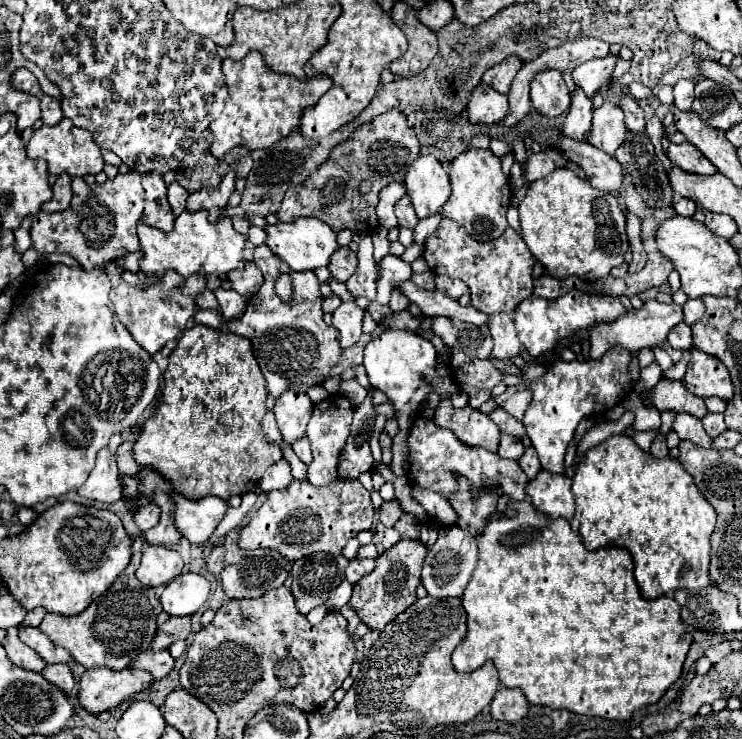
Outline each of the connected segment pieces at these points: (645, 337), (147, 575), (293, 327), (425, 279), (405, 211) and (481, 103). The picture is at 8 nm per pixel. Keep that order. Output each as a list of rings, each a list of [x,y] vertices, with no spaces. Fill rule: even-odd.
[[[650,300],[642,306],[642,310],[632,310],[624,316],[620,316],[620,320],[612,322],[612,324],[598,324],[596,328],[590,330],[590,358],[598,359],[602,354],[612,346],[612,344],[620,344],[622,348],[628,348],[630,352],[636,352],[640,348],[650,348],[656,344],[662,344],[668,336],[668,332],[680,324],[684,318],[682,314],[682,306],[678,304],[662,304],[656,300]]]
[[[146,546],[136,578],[144,586],[164,586],[182,572],[182,556],[164,546]]]
[[[254,248],[254,262],[256,262],[256,264],[258,264],[258,256],[262,256],[262,258],[266,256],[266,258],[262,260],[262,262],[264,262],[264,264],[262,264],[264,268],[260,266],[260,270],[262,270],[262,274],[264,274],[264,284],[260,286],[260,290],[258,290],[258,294],[256,294],[254,298],[250,298],[250,300],[248,300],[248,308],[246,308],[246,312],[244,312],[244,316],[240,316],[240,320],[232,320],[232,322],[226,322],[226,324],[228,324],[228,330],[230,330],[230,332],[234,332],[234,334],[238,334],[238,336],[244,336],[244,338],[248,338],[248,340],[252,342],[252,350],[254,350],[254,356],[256,356],[256,360],[258,360],[258,364],[260,364],[260,368],[262,368],[262,374],[264,374],[264,378],[266,378],[266,384],[268,384],[268,392],[270,392],[270,394],[272,394],[274,398],[278,398],[278,396],[280,396],[282,392],[286,392],[286,390],[296,390],[296,392],[306,392],[306,390],[308,390],[310,386],[316,386],[316,384],[322,384],[322,382],[324,382],[324,380],[326,380],[326,378],[330,376],[330,368],[332,368],[332,366],[334,366],[334,364],[336,364],[336,362],[340,360],[340,356],[342,356],[342,348],[340,348],[340,342],[338,342],[338,332],[336,332],[336,328],[334,328],[334,326],[326,326],[326,322],[322,320],[322,300],[324,300],[324,298],[322,298],[322,294],[320,294],[320,286],[318,286],[318,278],[316,278],[316,274],[314,274],[314,272],[292,272],[292,270],[288,270],[288,266],[286,266],[286,264],[284,264],[284,262],[282,262],[280,258],[278,258],[276,262],[272,262],[272,260],[270,260],[270,254],[272,254],[272,252],[270,252],[270,248]],[[286,270],[288,270],[288,272],[290,272],[290,276],[292,276],[292,286],[294,286],[294,290],[296,290],[296,292],[300,292],[300,298],[294,298],[294,300],[292,300],[290,304],[288,304],[288,302],[284,302],[284,300],[282,300],[280,296],[276,296],[276,294],[274,294],[274,276],[280,276],[280,274],[284,274]]]
[[[424,272],[424,274],[412,274],[412,282],[420,288],[436,288],[434,284],[434,274],[432,272]]]
[[[402,196],[402,198],[396,202],[396,206],[394,206],[394,214],[396,214],[400,226],[414,228],[414,226],[418,224],[418,216],[416,216],[416,212],[414,212],[412,202],[408,200],[408,196]]]
[[[480,84],[472,90],[466,108],[468,108],[468,120],[472,124],[496,124],[508,112],[508,96]]]

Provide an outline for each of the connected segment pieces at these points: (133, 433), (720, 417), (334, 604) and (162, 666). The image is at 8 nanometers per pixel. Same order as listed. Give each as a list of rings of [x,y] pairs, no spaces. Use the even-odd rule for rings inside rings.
[[[132,428],[128,432],[128,436],[124,438],[124,442],[118,446],[118,454],[116,454],[118,458],[116,458],[116,462],[118,462],[118,470],[120,470],[118,480],[120,480],[122,488],[124,488],[124,476],[134,476],[140,470],[140,464],[132,458],[132,446],[134,446],[136,438],[138,438],[138,430]]]
[[[708,412],[708,416],[704,416],[702,424],[704,424],[704,430],[708,432],[708,436],[712,436],[712,438],[720,436],[726,430],[724,414],[712,414],[712,412]]]
[[[344,580],[344,582],[330,594],[330,598],[326,600],[326,608],[328,608],[328,610],[340,610],[342,606],[348,604],[350,594],[352,594],[352,584],[350,584],[348,580]]]
[[[148,650],[144,654],[140,654],[132,664],[130,668],[136,668],[136,670],[146,670],[150,672],[152,680],[158,682],[162,680],[174,666],[174,660],[170,656],[168,650],[162,650],[162,652],[154,652],[154,650]]]

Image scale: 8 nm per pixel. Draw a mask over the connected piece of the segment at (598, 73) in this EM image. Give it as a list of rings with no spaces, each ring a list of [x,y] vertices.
[[[608,54],[606,58],[596,58],[590,62],[580,64],[580,68],[572,70],[572,80],[588,98],[594,98],[594,94],[608,82],[618,56]]]

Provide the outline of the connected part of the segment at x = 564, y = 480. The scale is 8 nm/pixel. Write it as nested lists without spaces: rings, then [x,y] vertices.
[[[540,472],[534,480],[528,482],[526,492],[532,506],[546,514],[548,520],[566,518],[572,520],[574,516],[574,496],[572,496],[572,480],[564,474],[550,474]]]

